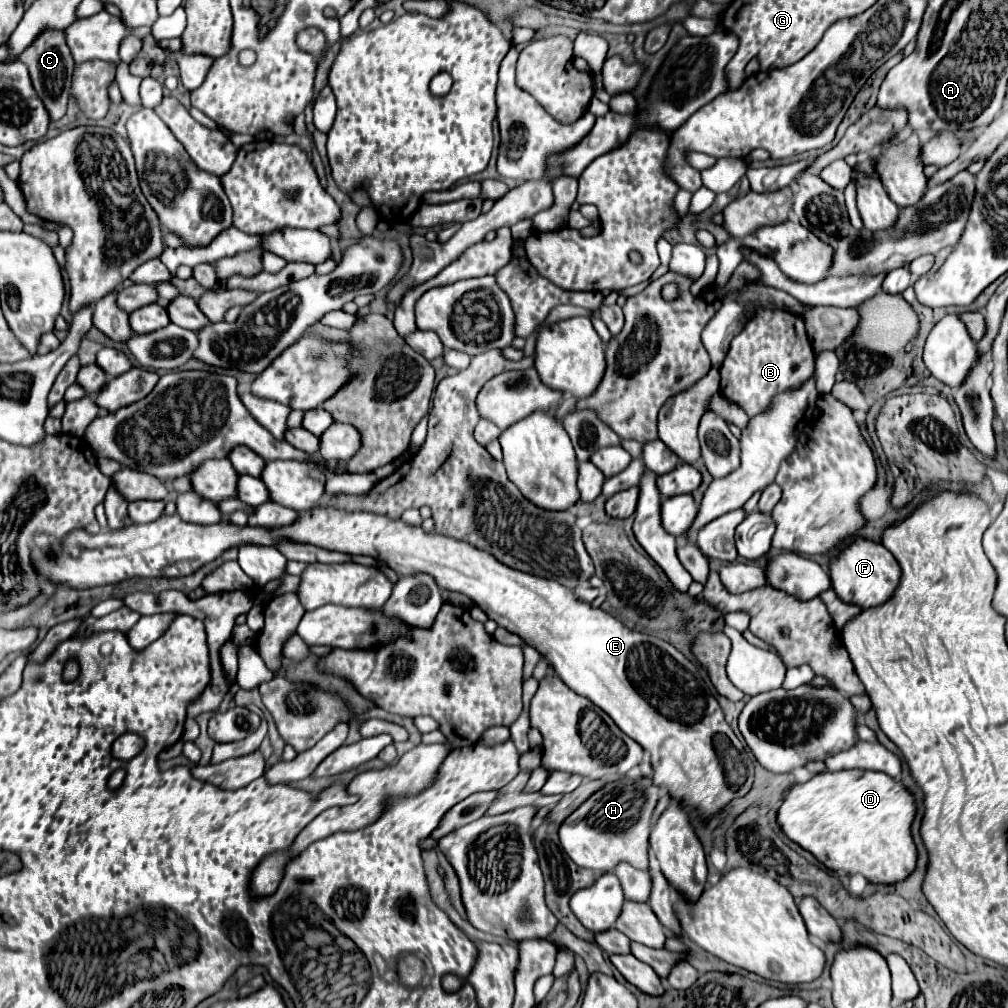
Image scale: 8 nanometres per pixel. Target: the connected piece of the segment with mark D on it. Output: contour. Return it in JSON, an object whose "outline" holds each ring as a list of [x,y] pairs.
{"outline":[[[822,771],[806,783],[792,785],[778,809],[780,829],[800,847],[810,851],[820,863],[832,871],[844,871],[848,875],[860,873],[872,883],[896,883],[906,879],[916,867],[916,847],[910,835],[910,823],[916,813],[912,793],[896,779],[878,771]]]}

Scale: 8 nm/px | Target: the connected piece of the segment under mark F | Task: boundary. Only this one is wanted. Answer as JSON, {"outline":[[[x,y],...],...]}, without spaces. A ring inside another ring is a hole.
{"outline":[[[858,537],[830,559],[830,581],[834,593],[842,601],[868,609],[890,599],[900,581],[900,565],[892,557],[892,553],[882,547],[882,543]]]}

